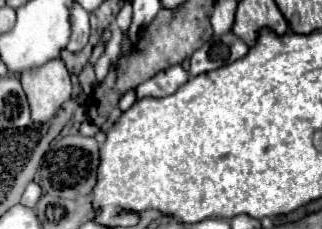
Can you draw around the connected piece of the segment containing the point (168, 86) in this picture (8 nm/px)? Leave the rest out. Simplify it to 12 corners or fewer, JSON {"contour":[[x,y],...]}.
{"contour":[[170,66],[136,88],[138,98],[174,94],[186,82],[182,66]]}

